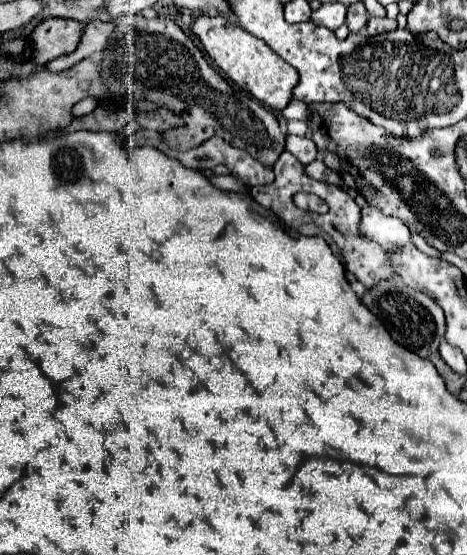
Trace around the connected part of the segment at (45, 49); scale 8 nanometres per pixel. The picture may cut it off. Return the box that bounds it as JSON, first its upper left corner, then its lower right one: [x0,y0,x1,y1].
[32,17,84,65]

